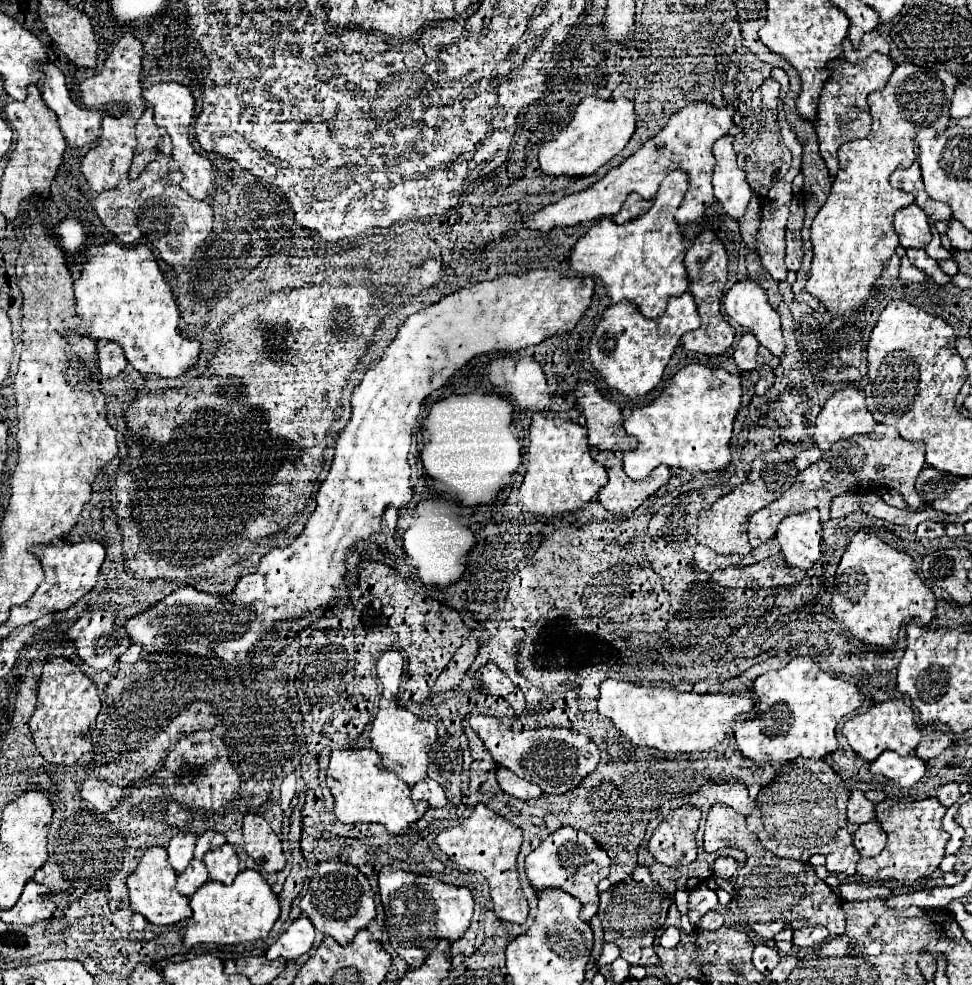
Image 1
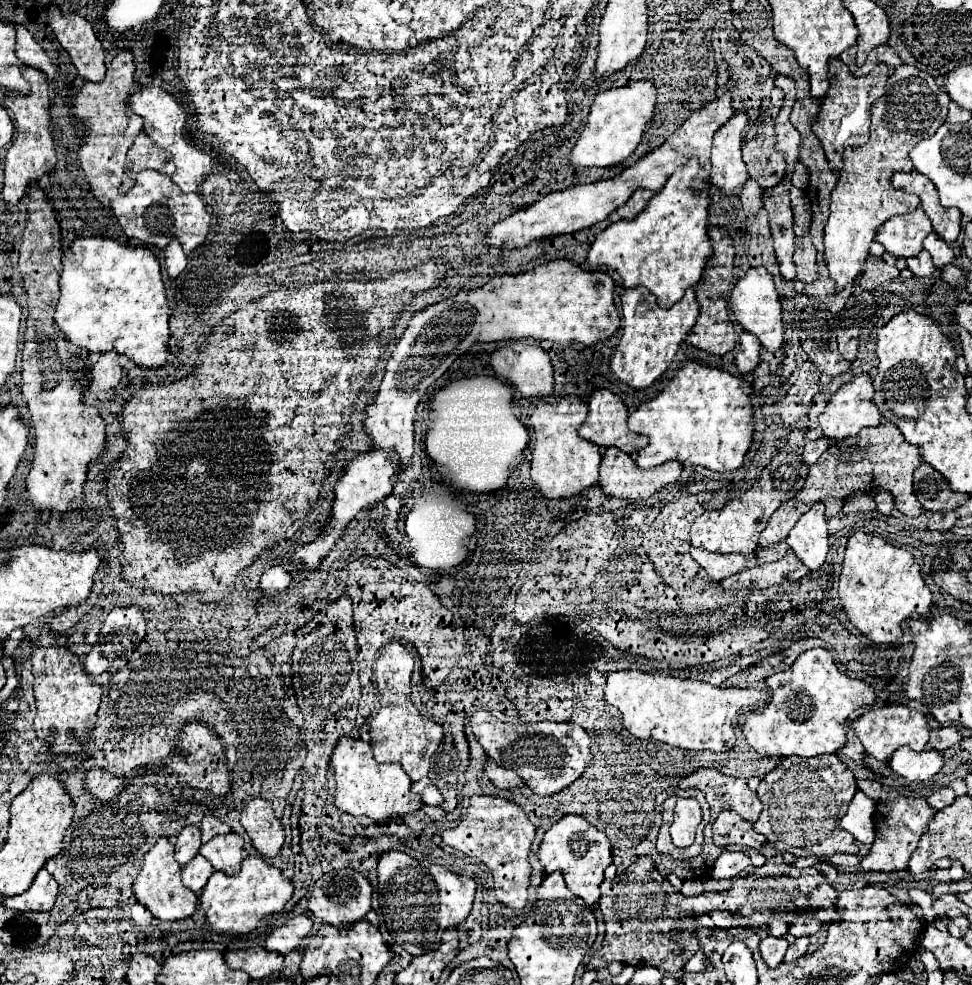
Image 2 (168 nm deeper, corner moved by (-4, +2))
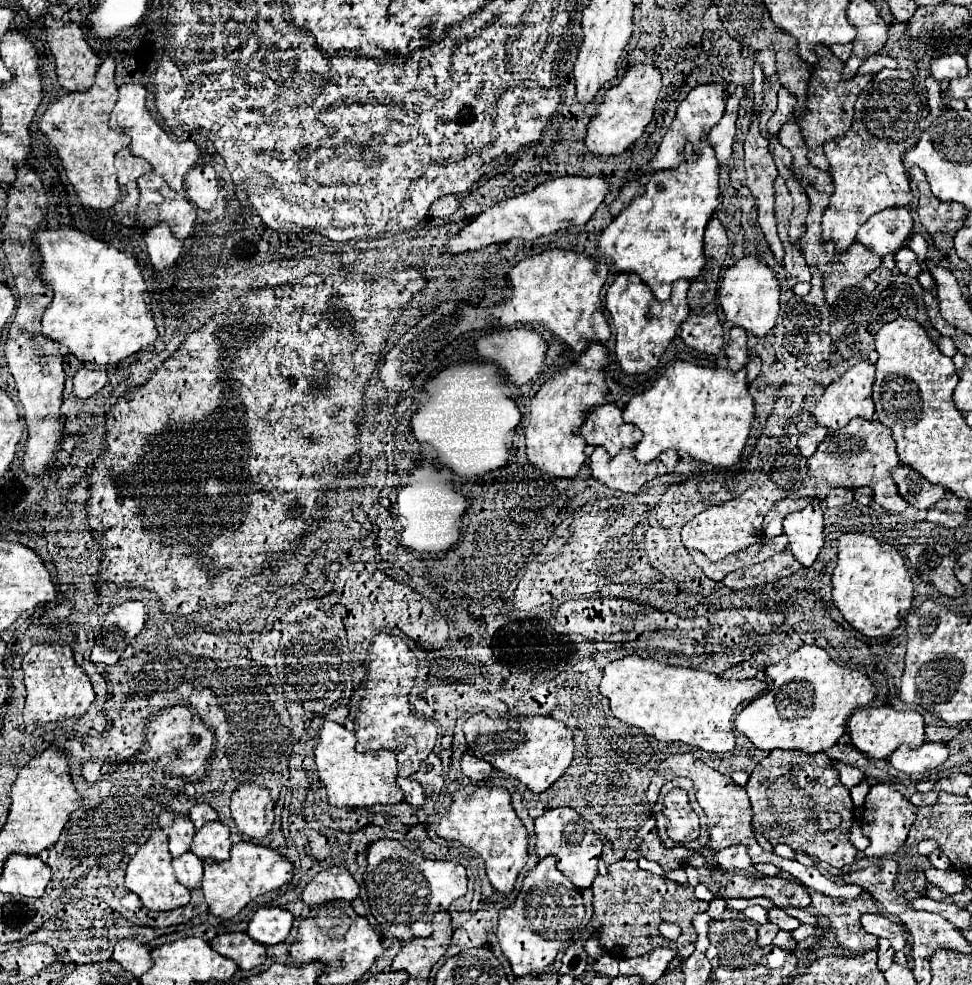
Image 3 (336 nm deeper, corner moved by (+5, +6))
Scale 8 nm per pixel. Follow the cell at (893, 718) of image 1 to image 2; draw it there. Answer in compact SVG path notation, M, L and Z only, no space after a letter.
M888 704L884 708L872 708L872 710L864 712L860 718L856 718L852 722L852 728L854 728L856 736L860 738L864 750L882 762L886 762L892 756L892 752L900 746L910 746L912 750L922 752L930 738L930 726L928 726L926 716L920 712L914 712L902 704Z

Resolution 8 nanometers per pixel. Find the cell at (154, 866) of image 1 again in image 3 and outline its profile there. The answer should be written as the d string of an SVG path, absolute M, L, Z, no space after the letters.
M153 830L151 838L137 850L137 854L131 858L125 874L125 886L133 894L137 894L143 902L145 908L163 912L163 910L175 910L181 906L189 904L189 890L179 884L173 876L173 866L171 866L171 854L167 850L167 836L163 830Z

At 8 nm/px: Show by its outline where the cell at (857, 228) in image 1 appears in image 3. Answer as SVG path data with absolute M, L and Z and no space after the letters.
M907 70L877 72L855 102L853 126L843 138L823 146L831 166L833 194L823 212L823 244L833 244L833 254L841 256L855 242L859 226L887 206L907 206L913 200L903 154L915 146L927 128L929 104L925 78L915 78Z

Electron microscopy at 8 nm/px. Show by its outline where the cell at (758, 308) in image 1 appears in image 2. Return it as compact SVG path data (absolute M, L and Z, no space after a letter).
M750 268L746 272L744 278L738 280L738 284L732 290L730 302L728 302L730 312L736 316L736 320L742 324L744 330L752 332L754 336L758 336L758 340L762 342L762 346L766 350L778 350L784 342L782 332L782 306L780 306L780 298L772 280L772 274L766 268Z

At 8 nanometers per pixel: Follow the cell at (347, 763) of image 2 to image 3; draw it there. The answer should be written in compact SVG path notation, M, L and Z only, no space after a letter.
M325 722L319 732L319 744L315 748L315 762L319 778L327 790L331 806L341 808L365 808L375 804L397 804L403 802L403 790L395 784L397 760L389 750L375 754L359 754L355 750L357 738L351 730L337 722Z

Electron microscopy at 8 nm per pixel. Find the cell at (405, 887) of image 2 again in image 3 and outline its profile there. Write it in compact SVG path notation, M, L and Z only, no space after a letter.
M381 838L371 844L367 860L369 864L363 874L363 882L371 914L385 932L393 934L397 940L403 942L429 938L431 918L437 912L447 910L453 900L465 896L467 892L467 876L461 864L423 858L391 838Z

